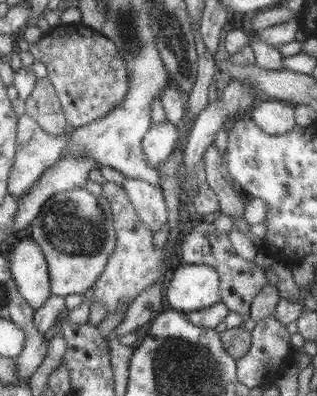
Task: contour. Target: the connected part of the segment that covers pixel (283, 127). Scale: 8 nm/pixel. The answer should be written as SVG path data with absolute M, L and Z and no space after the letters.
M275 99L263 101L248 112L265 133L283 135L296 126L294 104Z

